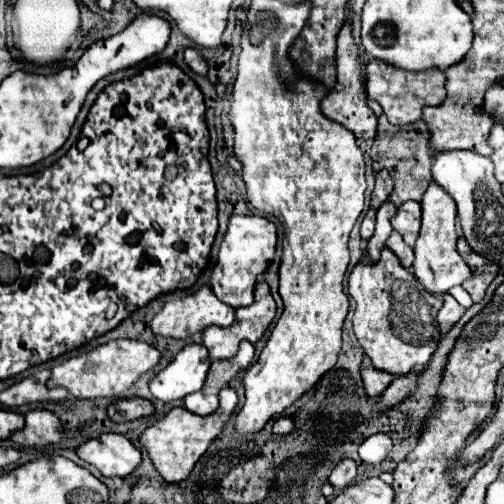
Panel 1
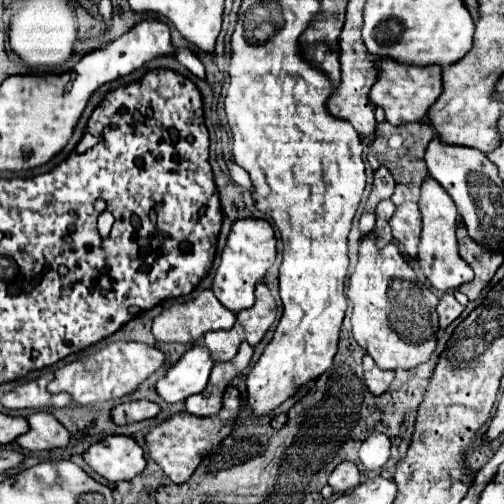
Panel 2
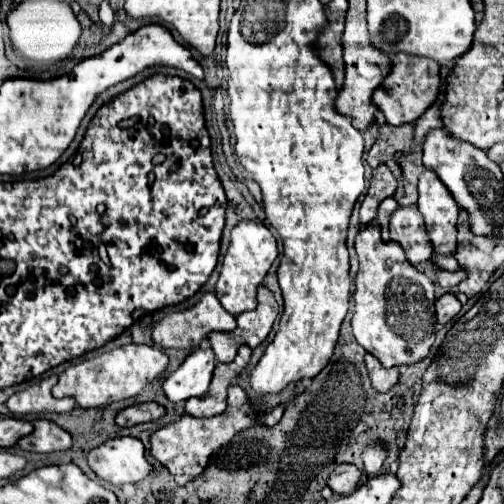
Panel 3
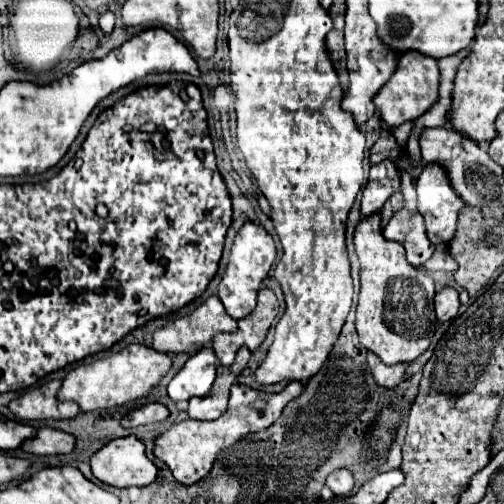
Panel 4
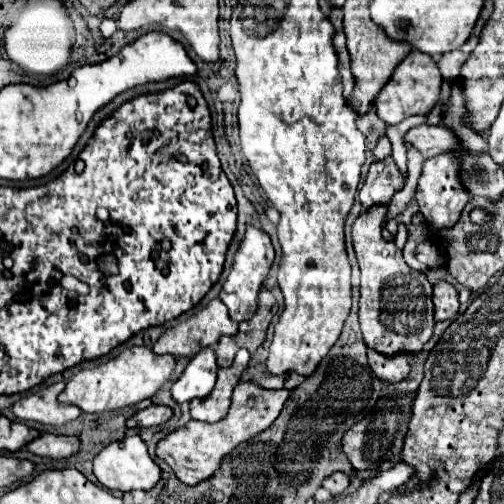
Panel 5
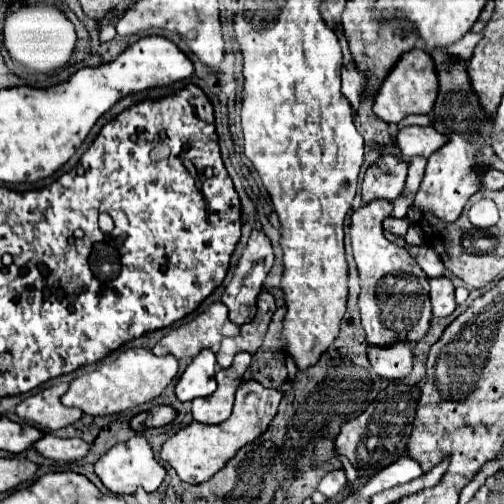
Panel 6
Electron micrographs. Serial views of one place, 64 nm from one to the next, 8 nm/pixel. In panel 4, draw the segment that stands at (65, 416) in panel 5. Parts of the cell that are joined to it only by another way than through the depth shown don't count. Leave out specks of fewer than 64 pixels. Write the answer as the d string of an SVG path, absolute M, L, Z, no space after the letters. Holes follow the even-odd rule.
M60 380L44 382L20 394L8 404L8 408L18 420L70 420L80 412L80 408L72 402L60 402L56 398L58 390Z

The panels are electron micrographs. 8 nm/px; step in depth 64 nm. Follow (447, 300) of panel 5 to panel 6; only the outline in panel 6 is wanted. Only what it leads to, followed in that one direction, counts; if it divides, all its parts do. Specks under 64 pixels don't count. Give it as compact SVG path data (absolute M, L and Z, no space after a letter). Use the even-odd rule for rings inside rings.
M430 278L430 302L432 314L442 318L456 310L454 302L454 284L448 278Z

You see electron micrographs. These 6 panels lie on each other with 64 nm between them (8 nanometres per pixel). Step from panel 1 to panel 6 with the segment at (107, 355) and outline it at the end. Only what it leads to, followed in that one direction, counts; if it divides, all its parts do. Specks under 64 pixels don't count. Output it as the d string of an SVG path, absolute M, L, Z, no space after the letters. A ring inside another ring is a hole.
M130 348L122 352L114 362L102 364L96 370L72 380L68 392L62 396L64 406L80 408L90 416L112 416L134 406L152 402L162 394L162 390L172 382L178 372L176 356L154 356L146 348Z

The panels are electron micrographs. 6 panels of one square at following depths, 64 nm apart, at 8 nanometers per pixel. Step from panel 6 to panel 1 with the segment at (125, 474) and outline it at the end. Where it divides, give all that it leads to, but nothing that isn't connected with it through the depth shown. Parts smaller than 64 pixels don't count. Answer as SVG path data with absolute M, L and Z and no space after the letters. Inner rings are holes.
M102 434L102 436L96 438L96 440L88 440L86 444L82 444L82 446L78 448L78 456L80 456L84 462L96 466L96 468L100 470L100 474L106 476L106 478L114 478L114 476L126 478L126 476L132 474L132 472L138 468L138 464L142 462L140 450L138 450L126 436L122 436L122 434Z

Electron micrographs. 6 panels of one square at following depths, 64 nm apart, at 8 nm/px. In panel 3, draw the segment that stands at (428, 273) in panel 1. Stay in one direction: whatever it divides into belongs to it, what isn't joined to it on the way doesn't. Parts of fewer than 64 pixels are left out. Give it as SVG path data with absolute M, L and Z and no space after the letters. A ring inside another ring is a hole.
M424 170L418 182L418 210L424 216L428 238L438 254L454 254L458 204L432 170ZM460 268L458 272L446 272L446 270L438 270L436 272L438 274L438 278L436 278L436 282L442 286L442 288L452 288L452 286L456 286L456 284L460 284L464 278L466 278L466 272Z

